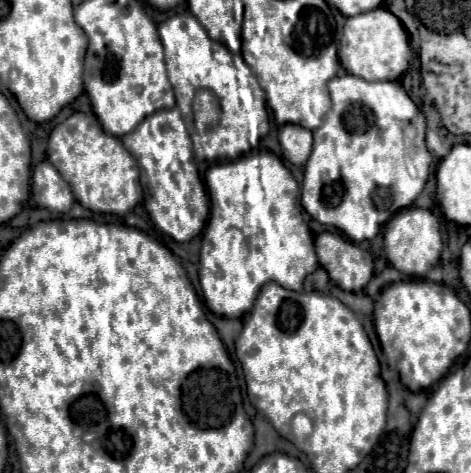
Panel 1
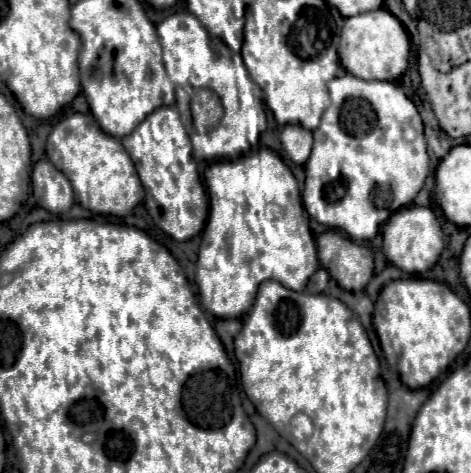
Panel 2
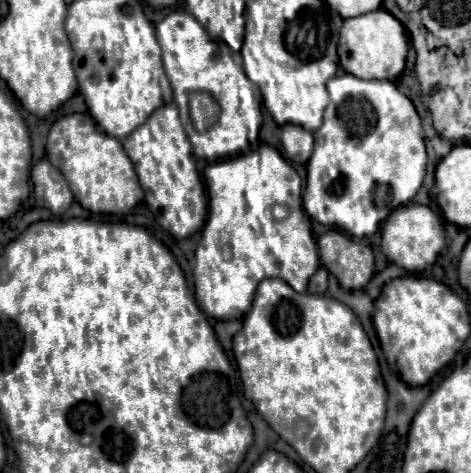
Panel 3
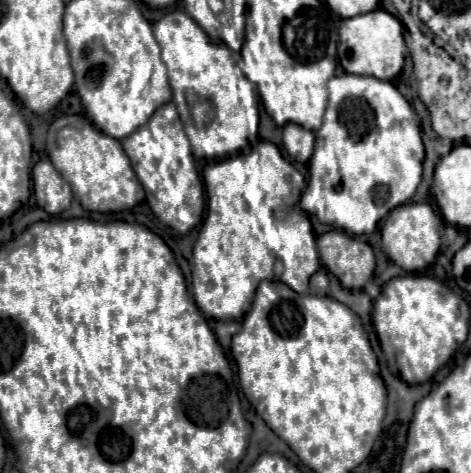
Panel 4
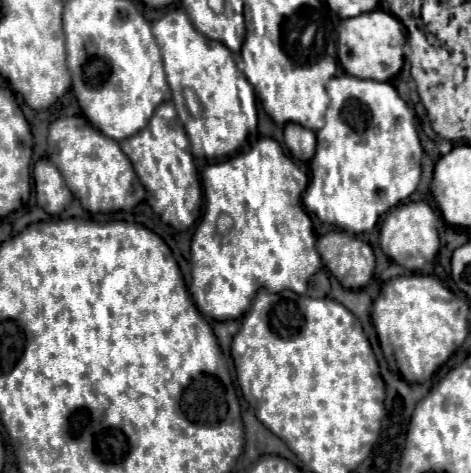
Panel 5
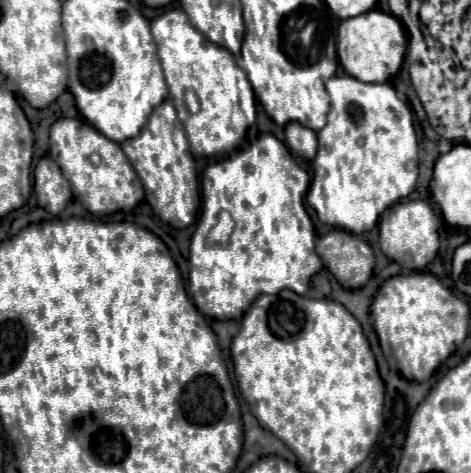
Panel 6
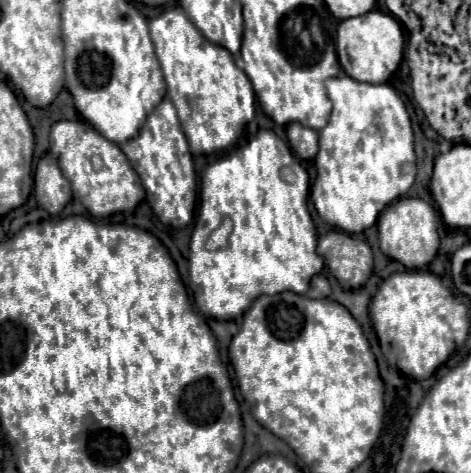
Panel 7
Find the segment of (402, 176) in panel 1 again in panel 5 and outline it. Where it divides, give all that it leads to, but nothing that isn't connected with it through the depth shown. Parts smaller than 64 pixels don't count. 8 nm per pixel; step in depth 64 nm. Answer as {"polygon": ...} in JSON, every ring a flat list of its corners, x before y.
{"polygon":[[342,74,330,78,326,90,330,94,330,106,326,110,324,128,316,132,318,144,310,162,312,180,302,196,302,204,308,212,316,214,320,222,340,226,352,234,370,232,378,224,378,218,388,212,388,208,406,200,420,182,422,144,414,126,414,110,388,82,362,80,350,74]]}

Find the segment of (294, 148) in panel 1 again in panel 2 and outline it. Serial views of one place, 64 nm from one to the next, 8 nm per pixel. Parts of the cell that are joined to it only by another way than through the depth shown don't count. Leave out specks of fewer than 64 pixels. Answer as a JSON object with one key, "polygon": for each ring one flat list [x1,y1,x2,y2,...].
{"polygon":[[288,124,282,130,280,136,282,148,286,152,286,156,294,162,294,164,306,164,310,152,312,152,312,132,306,128,300,128,296,124]]}

